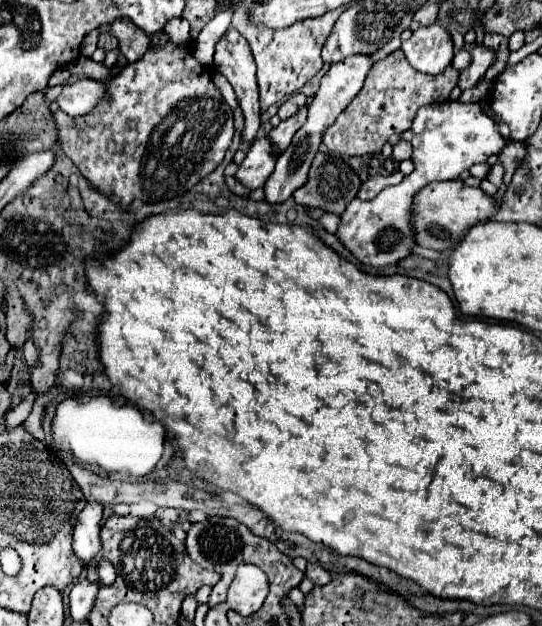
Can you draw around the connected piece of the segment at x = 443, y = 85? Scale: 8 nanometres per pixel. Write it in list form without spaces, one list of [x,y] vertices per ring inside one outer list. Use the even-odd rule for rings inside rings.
[[[396,49],[386,59],[378,61],[368,79],[364,81],[362,91],[350,101],[350,105],[338,115],[332,127],[324,133],[322,143],[330,153],[348,155],[348,157],[374,157],[382,153],[382,145],[394,133],[404,133],[410,129],[416,111],[424,105],[430,105],[436,99],[446,101],[452,87],[458,83],[458,71],[448,67],[440,75],[426,75],[416,71],[404,57],[402,49]]]

